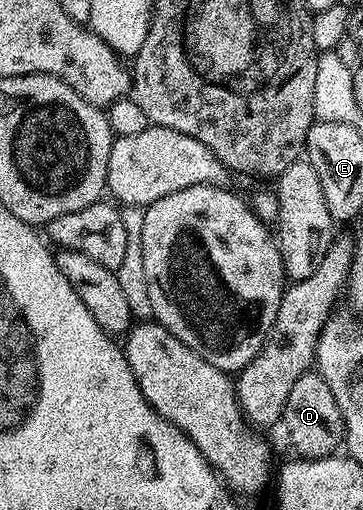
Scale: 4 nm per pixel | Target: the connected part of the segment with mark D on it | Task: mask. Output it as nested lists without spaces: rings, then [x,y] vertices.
[[[310,370],[295,382],[295,387],[291,389],[291,398],[287,398],[287,406],[283,417],[283,429],[289,435],[289,440],[293,443],[293,448],[298,457],[307,460],[318,460],[324,456],[334,455],[342,447],[345,438],[345,423],[343,414],[339,410],[339,402],[335,402],[335,394],[331,394],[331,386],[322,378],[321,373]]]

